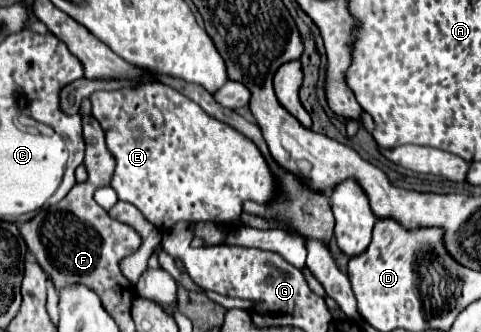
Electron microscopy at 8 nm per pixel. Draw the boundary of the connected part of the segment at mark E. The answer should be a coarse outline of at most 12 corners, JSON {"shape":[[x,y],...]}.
{"shape":[[160,82],[96,92],[110,186],[158,230],[230,226],[276,182]]}

